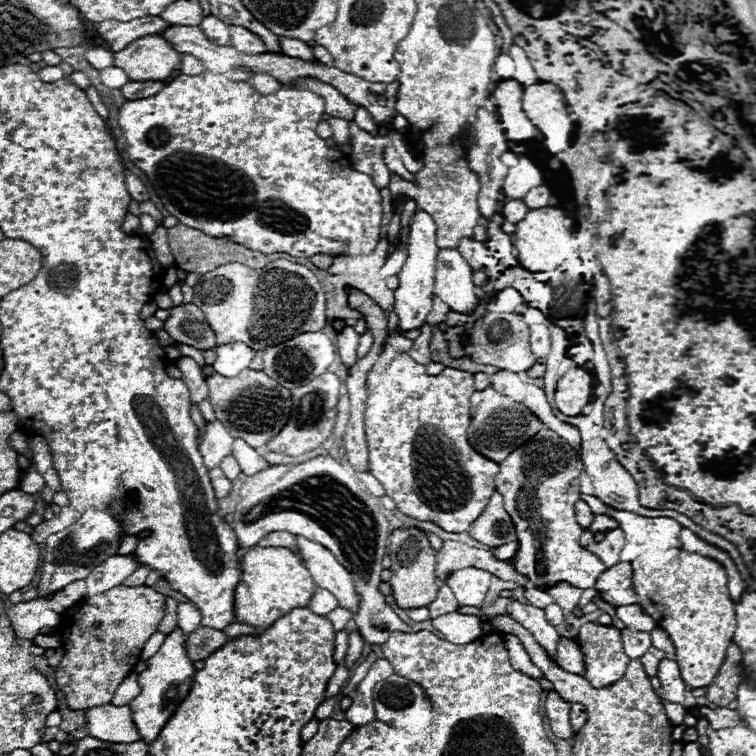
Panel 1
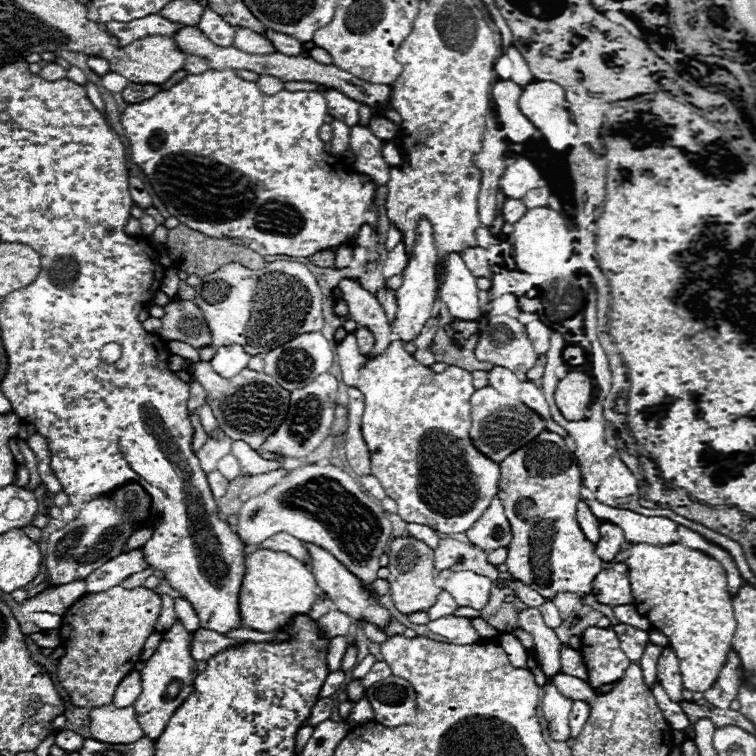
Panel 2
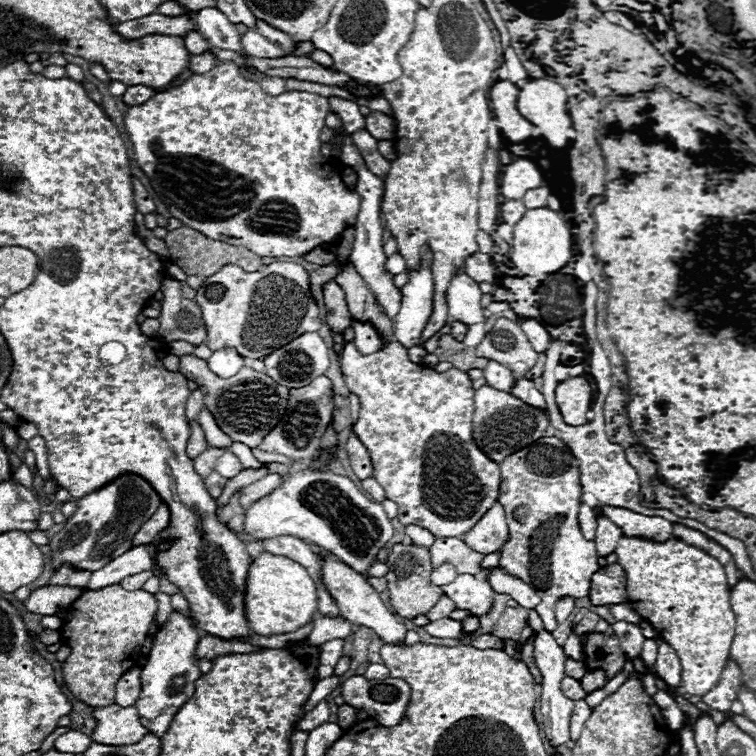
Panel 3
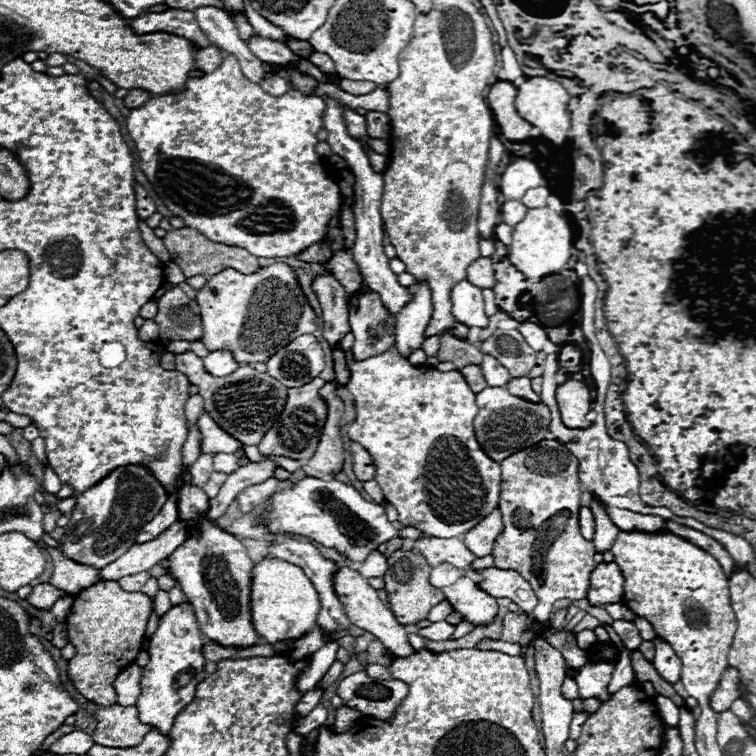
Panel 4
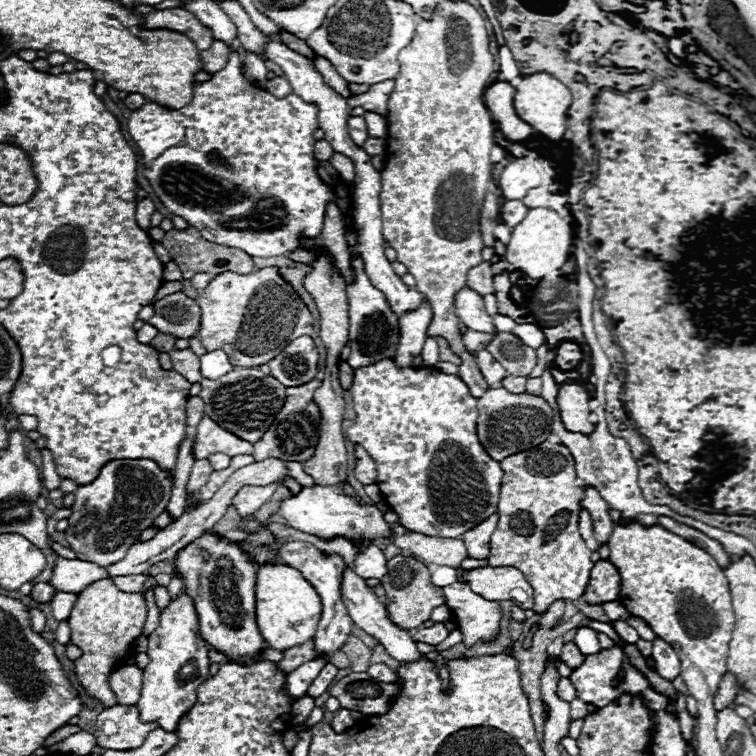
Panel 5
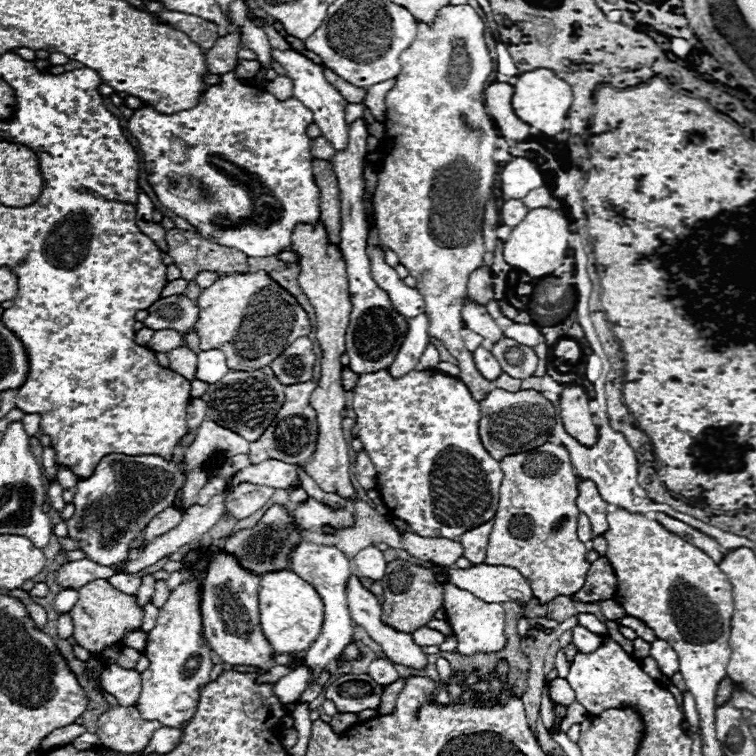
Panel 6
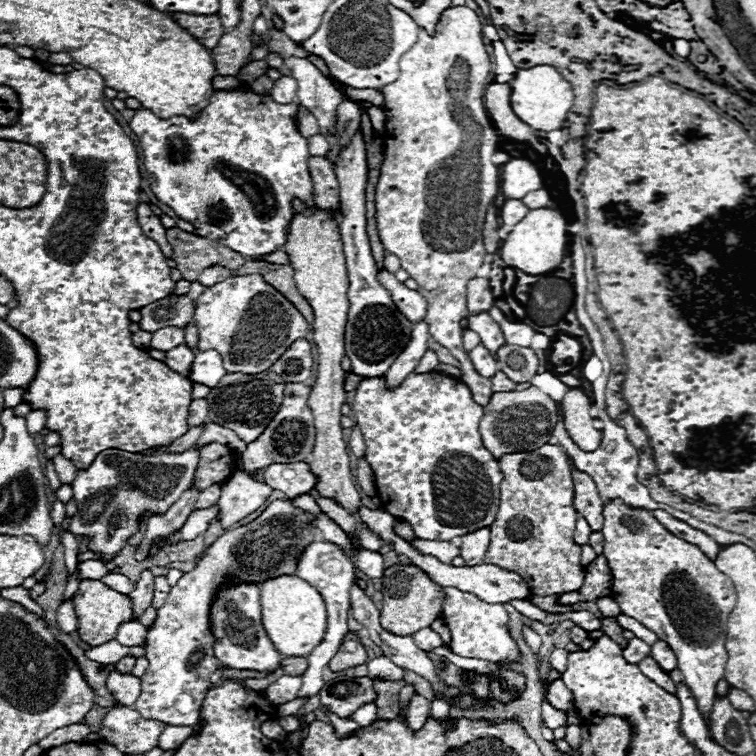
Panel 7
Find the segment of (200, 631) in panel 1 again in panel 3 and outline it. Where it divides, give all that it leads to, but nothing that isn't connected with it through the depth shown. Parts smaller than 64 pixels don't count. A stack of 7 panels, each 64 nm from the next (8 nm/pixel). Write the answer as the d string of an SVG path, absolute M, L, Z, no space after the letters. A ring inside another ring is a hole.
M204 634L200 640L198 640L198 658L204 658L204 660L214 660L222 654L232 654L232 652L256 652L258 646L252 646L250 642L238 642L238 640L222 640L222 638L216 638L212 634Z

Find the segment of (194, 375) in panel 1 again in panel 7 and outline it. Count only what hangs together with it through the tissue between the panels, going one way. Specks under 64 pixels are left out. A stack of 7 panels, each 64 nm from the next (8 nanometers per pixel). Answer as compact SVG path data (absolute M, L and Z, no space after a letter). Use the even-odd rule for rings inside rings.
M204 398L190 402L190 414L188 414L188 426L200 426L208 420L208 402Z

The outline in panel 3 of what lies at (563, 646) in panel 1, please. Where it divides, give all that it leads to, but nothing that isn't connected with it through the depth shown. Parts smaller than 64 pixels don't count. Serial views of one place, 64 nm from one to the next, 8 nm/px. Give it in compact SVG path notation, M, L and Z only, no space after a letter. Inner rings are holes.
M566 658L566 676L578 680L582 674L586 674L586 664L572 660L572 658Z

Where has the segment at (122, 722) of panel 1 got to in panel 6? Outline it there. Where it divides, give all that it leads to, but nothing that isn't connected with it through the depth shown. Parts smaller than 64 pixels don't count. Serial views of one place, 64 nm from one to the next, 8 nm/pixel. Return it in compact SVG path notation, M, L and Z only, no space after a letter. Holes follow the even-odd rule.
M114 706L106 710L98 718L98 738L104 748L122 752L122 754L134 754L142 752L152 736L154 730L158 730L160 722L148 722L140 718L140 712L136 706ZM116 727L116 732L111 732ZM110 735L110 736L108 736Z

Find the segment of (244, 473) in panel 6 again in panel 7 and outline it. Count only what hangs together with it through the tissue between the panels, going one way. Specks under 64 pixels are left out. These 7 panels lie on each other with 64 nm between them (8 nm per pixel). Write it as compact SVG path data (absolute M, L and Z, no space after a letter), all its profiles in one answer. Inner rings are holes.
M306 462L270 464L264 470L264 484L274 490L282 490L288 498L296 498L298 494L308 494L316 484L316 478L310 474Z

